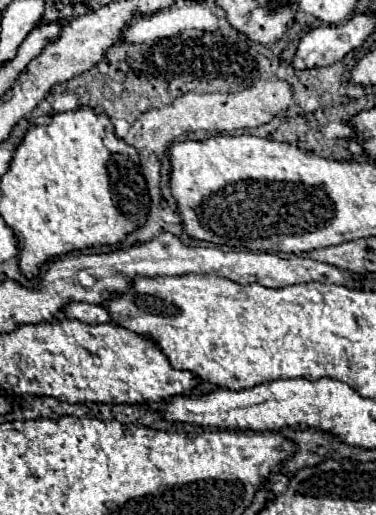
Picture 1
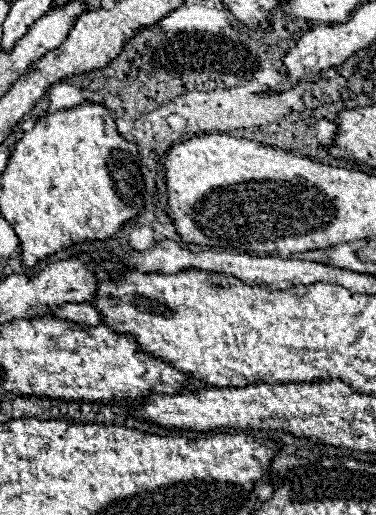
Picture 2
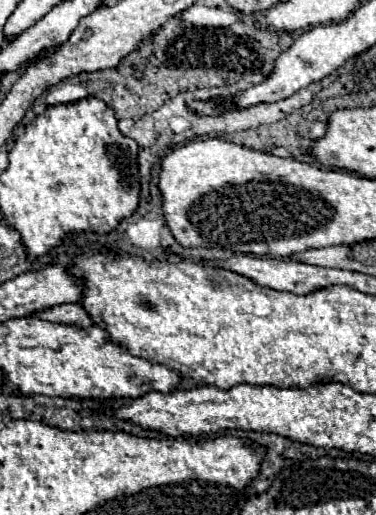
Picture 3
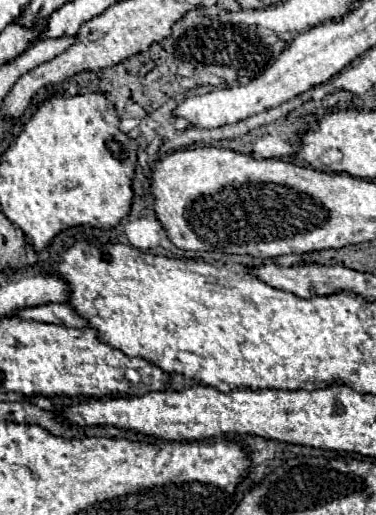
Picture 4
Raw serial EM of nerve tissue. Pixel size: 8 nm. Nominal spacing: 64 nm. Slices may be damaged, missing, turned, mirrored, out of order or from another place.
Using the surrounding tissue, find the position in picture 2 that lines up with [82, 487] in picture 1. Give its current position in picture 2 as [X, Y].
[82, 487]

